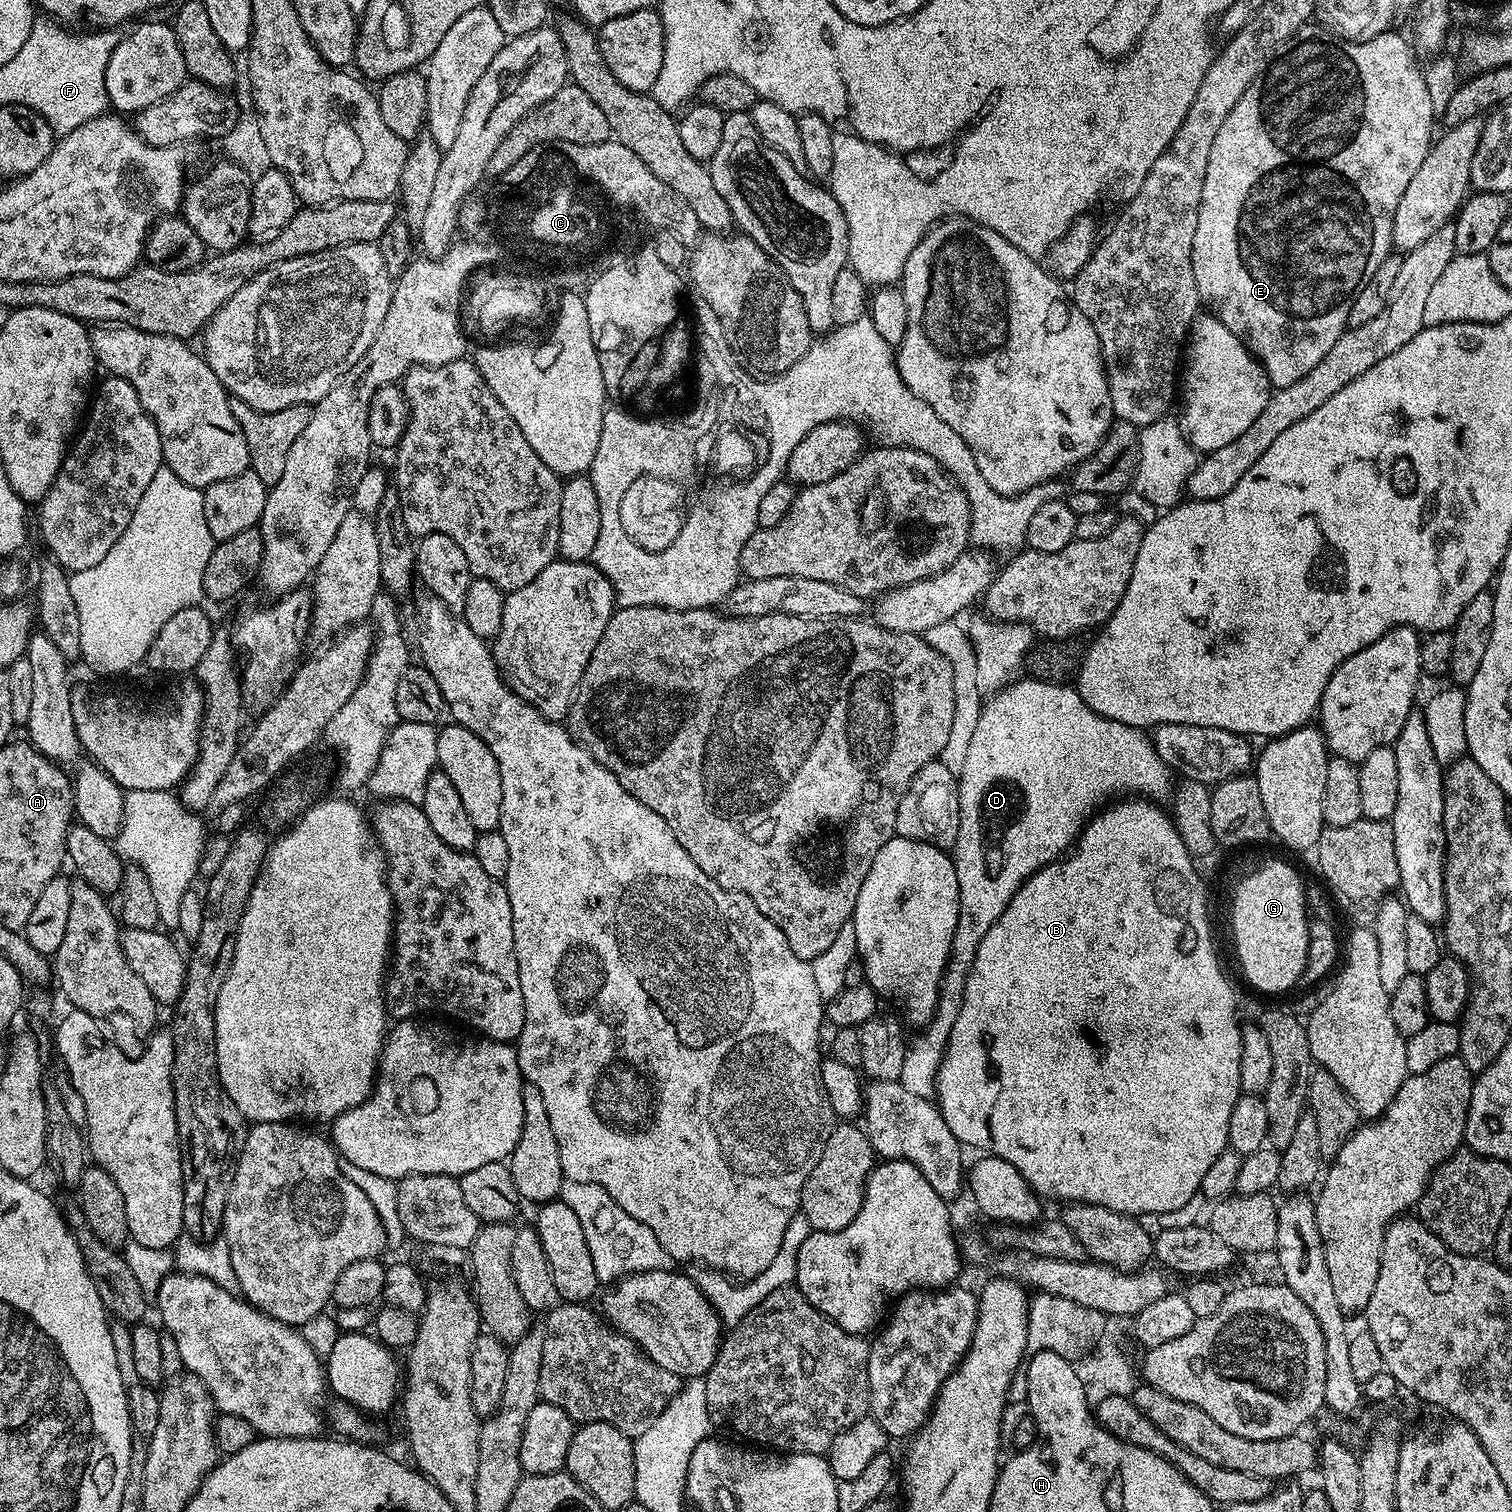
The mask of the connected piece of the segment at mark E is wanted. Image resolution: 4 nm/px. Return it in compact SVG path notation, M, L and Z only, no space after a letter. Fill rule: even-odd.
M1323 26L1312 27L1299 28L1289 38L1264 74L1252 83L1242 98L1238 98L1238 106L1226 114L1226 122L1222 122L1214 137L1214 146L1210 146L1210 162L1206 162L1206 182L1202 182L1202 202L1198 206L1198 226L1194 230L1192 247L1194 282L1198 286L1201 305L1244 342L1263 366L1273 389L1290 386L1298 382L1298 378L1310 374L1310 370L1330 354L1330 346L1334 346L1348 328L1354 298L1362 294L1370 278L1374 278L1374 270L1378 270L1393 251L1394 210L1398 210L1398 201L1406 186L1410 186L1414 170L1422 166L1434 143L1432 123L1436 116L1430 106L1424 73L1420 66L1416 66L1418 58L1409 41L1407 44L1396 30L1383 32L1366 42L1354 42L1340 39Z

